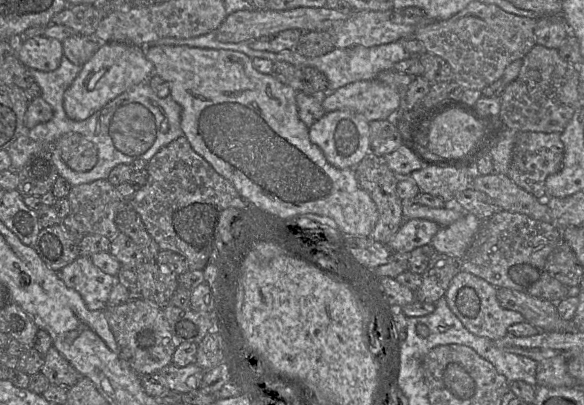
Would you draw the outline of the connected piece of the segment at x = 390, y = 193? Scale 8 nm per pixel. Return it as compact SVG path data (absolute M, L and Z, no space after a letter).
M369 152L354 168L360 186L370 195L377 206L378 221L369 237L387 244L403 224L402 202L396 191L399 177L387 166L383 157Z

